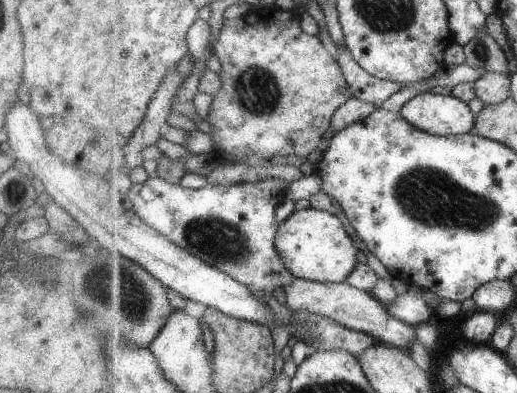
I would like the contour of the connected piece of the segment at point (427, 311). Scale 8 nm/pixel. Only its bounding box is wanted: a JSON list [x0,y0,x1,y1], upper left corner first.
[385,290,435,326]

